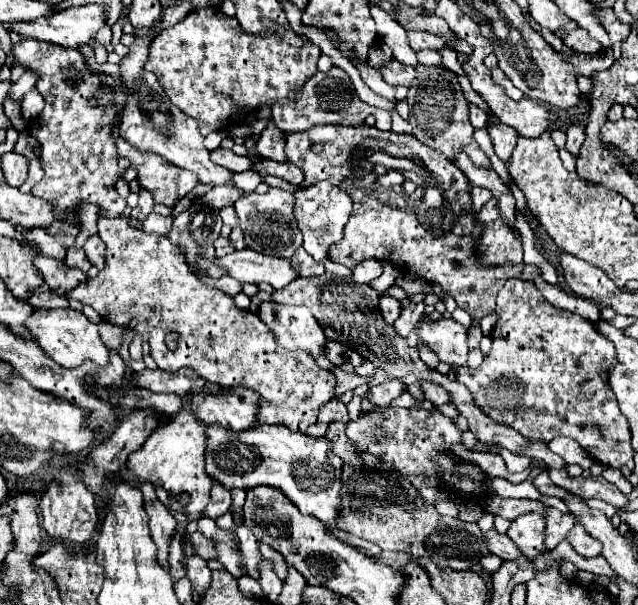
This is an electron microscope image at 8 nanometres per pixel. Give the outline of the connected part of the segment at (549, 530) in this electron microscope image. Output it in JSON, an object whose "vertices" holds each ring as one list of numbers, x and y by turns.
{"vertices":[[549,508,547,510,547,528,545,528,545,546,549,550,553,550,561,540,565,540,567,532,573,528,575,524,575,518,571,514,563,514,555,508]]}

